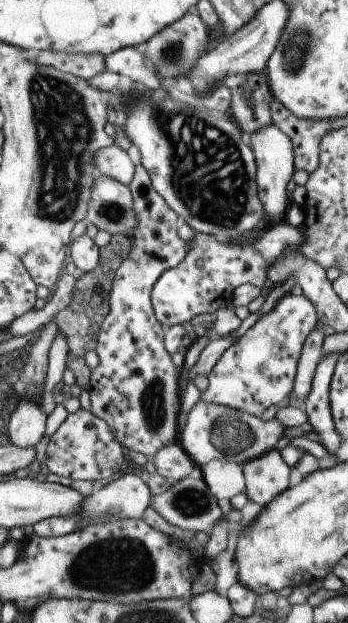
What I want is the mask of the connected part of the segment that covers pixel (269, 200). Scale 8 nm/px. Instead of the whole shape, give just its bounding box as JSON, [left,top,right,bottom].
[245,124,293,225]

